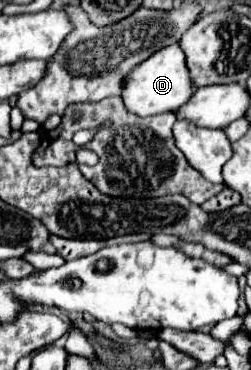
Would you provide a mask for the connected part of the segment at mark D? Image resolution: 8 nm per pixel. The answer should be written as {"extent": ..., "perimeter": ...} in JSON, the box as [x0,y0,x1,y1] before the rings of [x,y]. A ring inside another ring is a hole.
{"extent":[123,45,197,117],"perimeter":[[[169,45],[153,53],[145,63],[141,63],[141,67],[135,67],[135,71],[125,81],[123,101],[125,107],[129,107],[129,111],[133,111],[135,115],[151,117],[165,111],[177,111],[183,103],[191,99],[195,89],[197,87],[193,85],[193,79],[185,63],[185,53],[181,51],[179,45]]]}

